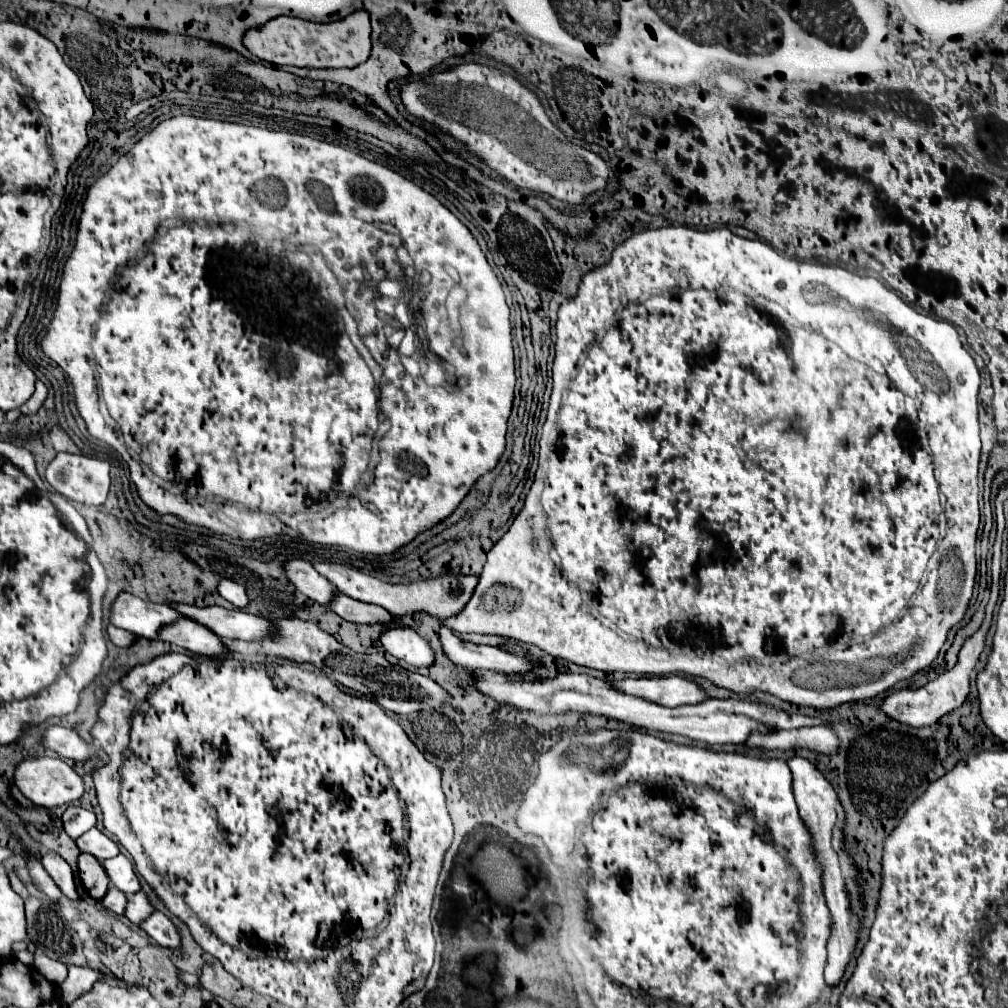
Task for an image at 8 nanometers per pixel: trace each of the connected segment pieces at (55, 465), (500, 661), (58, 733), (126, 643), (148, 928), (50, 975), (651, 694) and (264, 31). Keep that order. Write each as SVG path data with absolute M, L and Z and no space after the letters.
M58 453L54 461L46 469L48 483L66 499L78 501L84 505L102 507L106 503L110 491L110 465L102 459L94 459L88 455L72 455L72 453Z
M440 627L440 643L444 655L468 669L498 669L506 673L528 673L530 663L526 657L508 653L500 647L490 647L490 645L474 645L468 641L462 641L458 635L454 635L448 627Z
M52 725L46 731L46 739L44 745L48 749L52 749L54 753L58 753L64 759L72 759L72 761L88 761L94 759L96 753L90 749L90 745L72 729L66 729L62 725Z
M108 625L108 637L118 647L130 647L138 639L134 633L130 633L126 629L120 629L120 627L114 627L114 625Z
M160 911L152 913L146 921L140 923L140 927L160 945L160 947L170 947L176 949L182 943L182 935L178 931L178 927Z
M36 955L34 967L38 967L38 971L42 971L42 975L46 975L46 979L50 979L52 983L62 983L66 979L66 965L62 965L60 961L50 959L48 955Z
M626 677L620 681L612 681L616 691L644 697L648 701L666 705L666 707L678 707L688 703L700 703L706 699L704 691L696 687L696 683L684 679L684 677Z
M358 9L332 23L314 23L294 17L274 17L260 27L252 27L242 37L244 47L256 57L274 65L294 67L354 67L370 57L370 13Z

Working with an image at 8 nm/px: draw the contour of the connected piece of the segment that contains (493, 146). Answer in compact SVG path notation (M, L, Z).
M464 63L450 67L442 73L434 73L430 77L430 83L426 79L418 79L400 87L400 101L406 107L406 111L426 123L432 123L438 131L458 139L472 155L476 155L482 163L494 169L502 181L508 181L518 189L528 189L542 197L554 197L568 205L582 205L590 193L608 187L608 163L588 147L572 143L550 121L550 117L546 115L546 107L542 105L538 95L532 89L528 89L516 75L482 63Z

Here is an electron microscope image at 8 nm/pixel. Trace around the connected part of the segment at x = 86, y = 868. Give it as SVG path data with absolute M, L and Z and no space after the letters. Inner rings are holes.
M82 853L80 859L78 859L78 869L80 869L82 885L86 887L90 897L102 899L110 889L110 879L108 879L102 863L98 859L94 859L94 855Z

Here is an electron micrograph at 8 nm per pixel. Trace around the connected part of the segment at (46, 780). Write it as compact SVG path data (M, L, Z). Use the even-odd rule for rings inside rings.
M36 757L36 759L26 759L18 765L16 773L16 785L18 789L34 803L40 807L58 807L58 805L70 805L78 801L84 793L84 783L82 777L62 759L54 757Z

